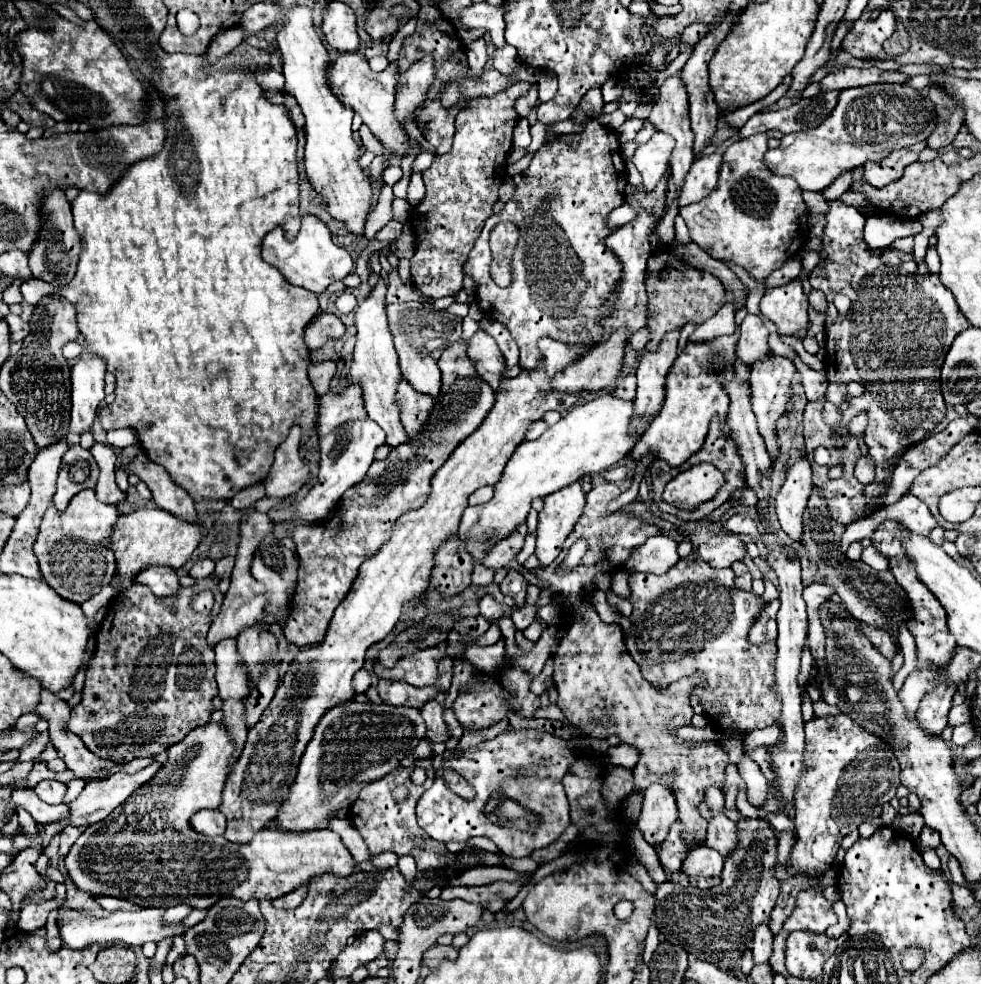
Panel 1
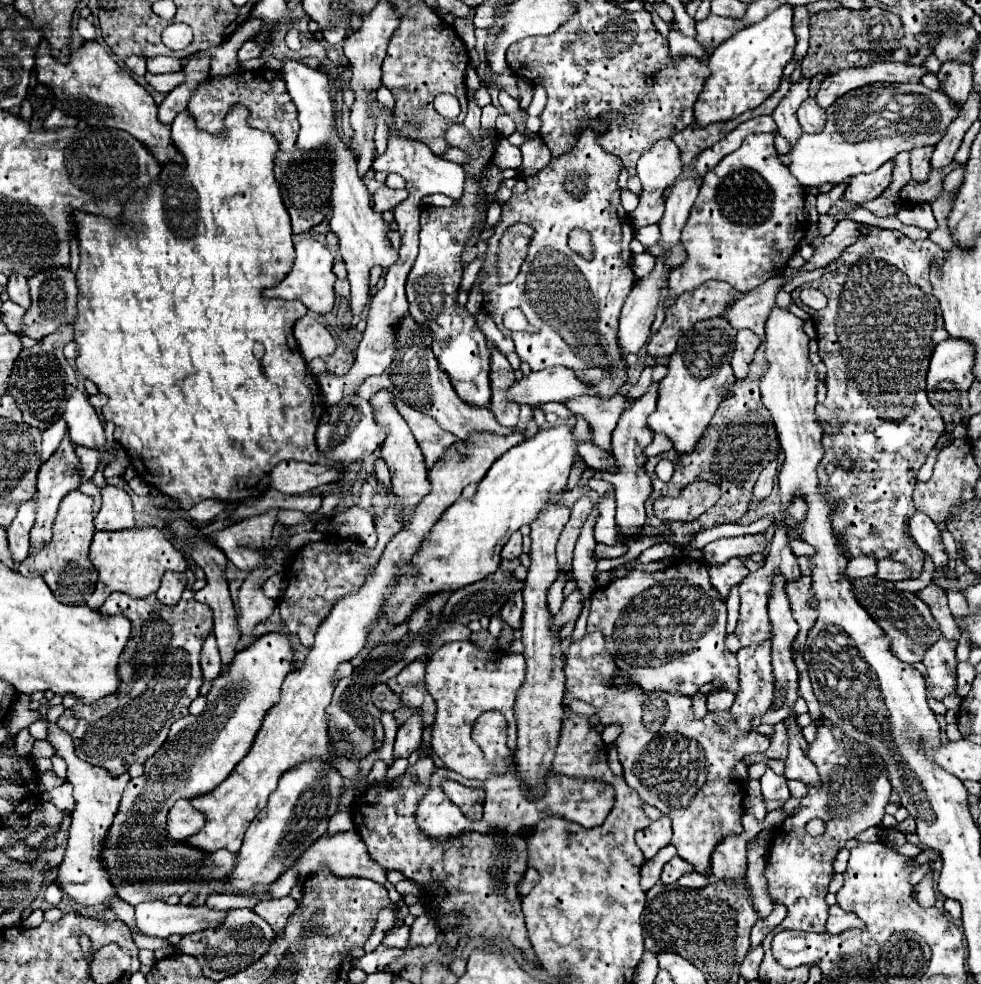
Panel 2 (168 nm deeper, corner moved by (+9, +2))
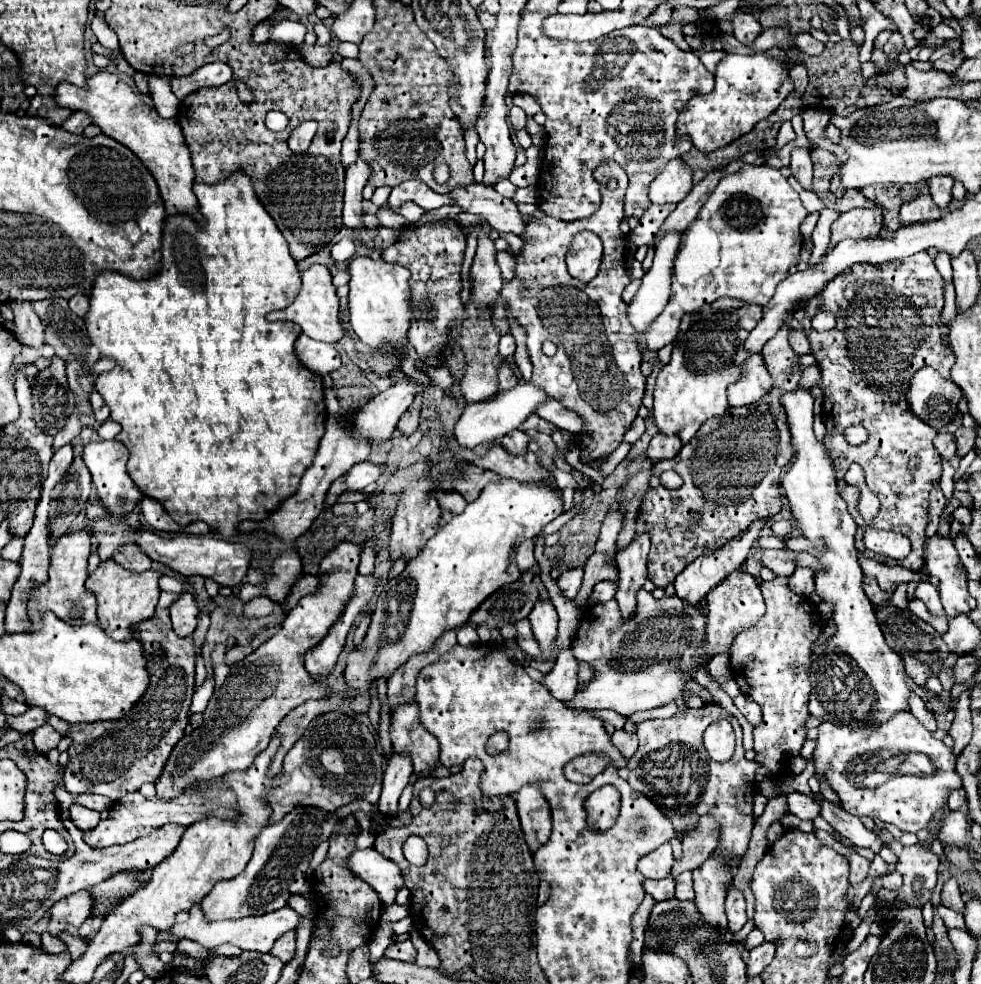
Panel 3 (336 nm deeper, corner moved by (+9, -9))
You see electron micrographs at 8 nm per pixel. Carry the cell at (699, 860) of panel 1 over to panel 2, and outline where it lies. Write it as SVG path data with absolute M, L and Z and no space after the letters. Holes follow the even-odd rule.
M674 857L674 859L670 859L670 861L664 865L660 881L662 881L664 885L670 885L670 883L674 883L676 879L680 879L684 873L692 873L692 871L694 871L692 865L688 865L682 857Z

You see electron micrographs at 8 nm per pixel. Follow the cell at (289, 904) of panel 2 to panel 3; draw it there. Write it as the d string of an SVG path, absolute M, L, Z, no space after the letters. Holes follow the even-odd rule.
M286 932L280 940L276 940L270 954L282 962L290 962L296 956L296 932Z

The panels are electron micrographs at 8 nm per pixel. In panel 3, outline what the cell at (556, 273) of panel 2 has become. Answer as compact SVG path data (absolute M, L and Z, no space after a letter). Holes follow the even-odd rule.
M606 160L596 166L594 178L600 182L602 204L592 216L570 224L544 216L526 226L524 252L516 256L516 276L514 280L504 282L494 308L494 322L500 334L510 332L504 302L508 302L514 318L528 330L528 352L534 364L530 382L584 420L586 434L590 436L590 446L586 448L588 456L582 458L584 464L606 458L616 450L638 416L646 390L646 378L640 372L640 344L636 344L636 332L632 332L632 326L628 324L628 306L622 302L622 290L630 284L630 276L624 260L626 238L618 226L624 220L628 176L618 162ZM610 178L618 178L620 184L614 192L606 188ZM584 230L594 232L604 244L600 270L588 284L574 280L566 270L568 244L574 234ZM546 340L558 346L558 352L552 358L542 352Z

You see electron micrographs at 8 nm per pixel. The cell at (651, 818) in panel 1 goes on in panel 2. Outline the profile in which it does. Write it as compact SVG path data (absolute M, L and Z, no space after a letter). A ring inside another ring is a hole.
M662 813L656 821L652 821L648 829L640 829L636 833L636 843L646 859L652 859L662 847L670 843L670 839L672 839L672 825L666 813Z

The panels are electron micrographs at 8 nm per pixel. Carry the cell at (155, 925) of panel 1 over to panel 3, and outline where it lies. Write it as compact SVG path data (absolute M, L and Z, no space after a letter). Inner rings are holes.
M196 904L196 908L190 910L190 920L184 924L176 924L170 934L176 938L188 938L198 944L202 944L208 950L214 950L220 944L236 944L244 950L256 950L256 952L270 952L272 944L286 932L292 932L298 928L302 916L294 912L290 906L284 906L276 912L268 912L264 916L250 916L250 918L240 918L240 920L222 920L222 922L206 922L202 908Z

